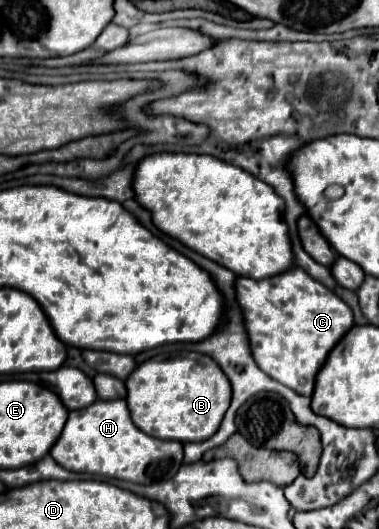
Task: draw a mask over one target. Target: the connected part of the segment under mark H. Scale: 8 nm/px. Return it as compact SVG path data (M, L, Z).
M95 400L83 410L69 412L65 430L51 448L51 456L59 466L71 472L101 474L137 484L151 484L173 478L177 474L179 466L183 464L183 444L175 440L149 438L143 434L131 422L125 400Z

